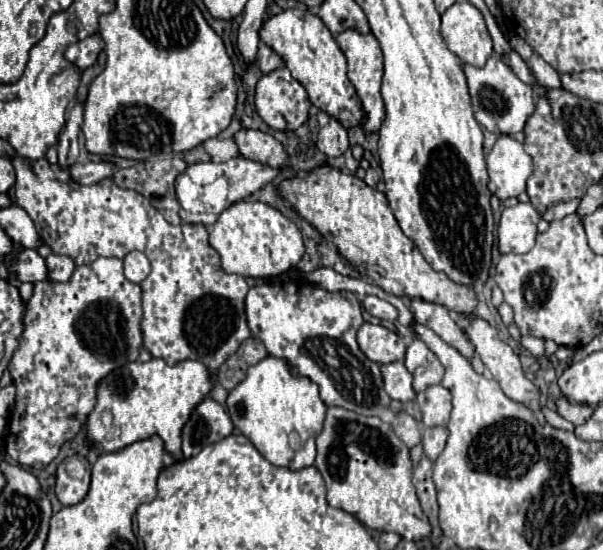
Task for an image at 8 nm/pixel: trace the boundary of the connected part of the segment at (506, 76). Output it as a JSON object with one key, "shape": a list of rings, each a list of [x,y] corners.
{"shape":[[[491,55],[485,67],[465,65],[463,69],[465,69],[471,99],[473,99],[473,111],[475,111],[477,123],[481,123],[491,133],[515,135],[523,131],[527,119],[535,111],[533,89],[525,85],[497,55]]]}

